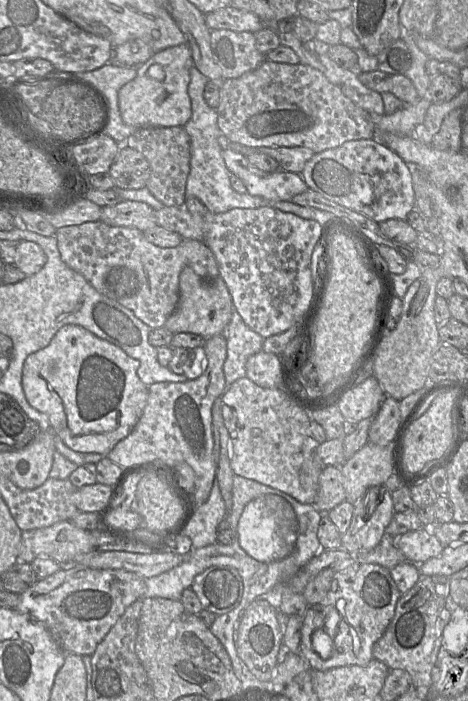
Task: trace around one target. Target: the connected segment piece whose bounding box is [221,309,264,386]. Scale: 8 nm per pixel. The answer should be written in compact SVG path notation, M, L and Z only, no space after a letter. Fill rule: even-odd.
M235 311L222 334L226 340L226 359L223 373L226 385L246 377L247 359L262 350L263 338L250 329Z

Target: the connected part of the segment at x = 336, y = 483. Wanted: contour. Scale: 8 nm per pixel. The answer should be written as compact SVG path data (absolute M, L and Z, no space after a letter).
M324 466L319 476L319 491L314 506L321 513L327 513L345 499L340 467Z

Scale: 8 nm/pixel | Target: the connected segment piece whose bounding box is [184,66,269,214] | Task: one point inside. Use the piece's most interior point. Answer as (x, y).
(209, 179)

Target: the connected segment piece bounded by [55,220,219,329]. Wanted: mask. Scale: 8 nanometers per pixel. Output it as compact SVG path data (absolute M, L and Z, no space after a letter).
M100 220L61 227L56 229L55 237L61 259L69 268L81 274L97 292L131 310L150 329L163 327L175 310L179 299L179 276L184 267L191 267L203 280L219 276L214 254L204 241L182 239L176 247L160 248L150 243L136 228L110 226Z

